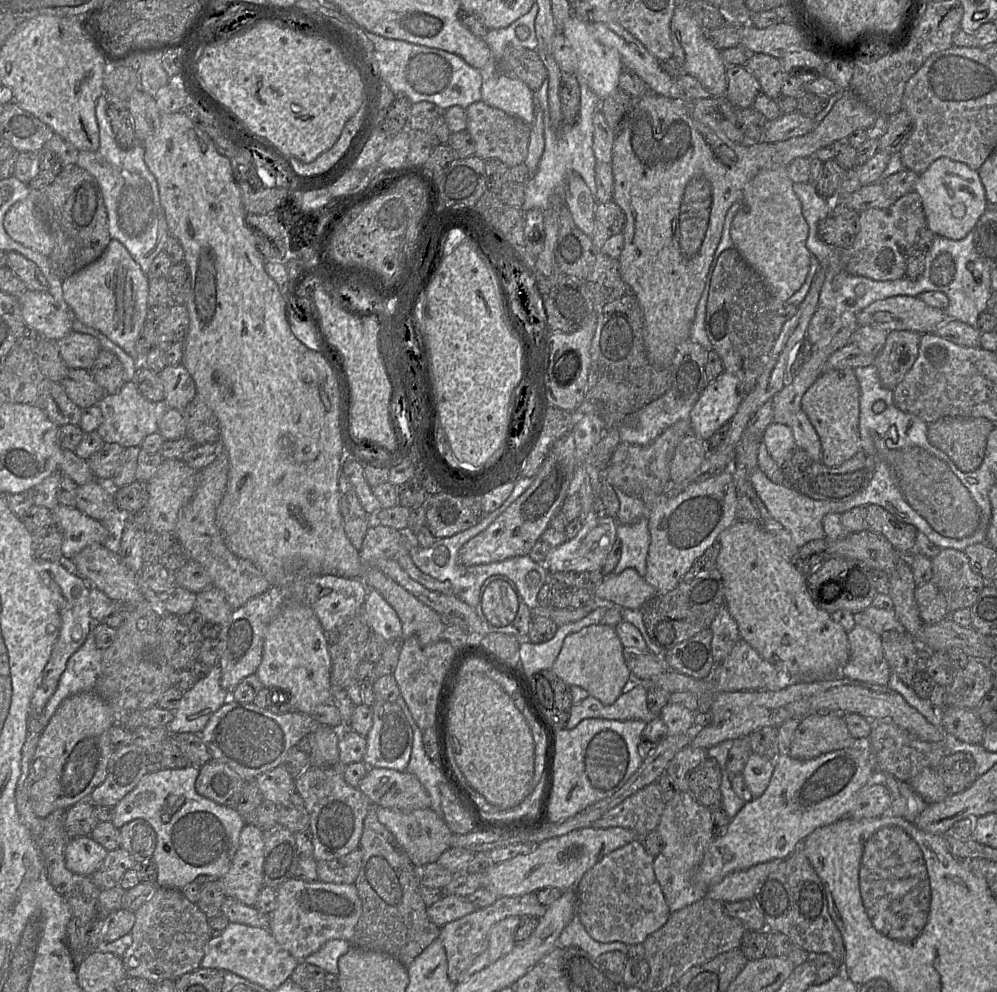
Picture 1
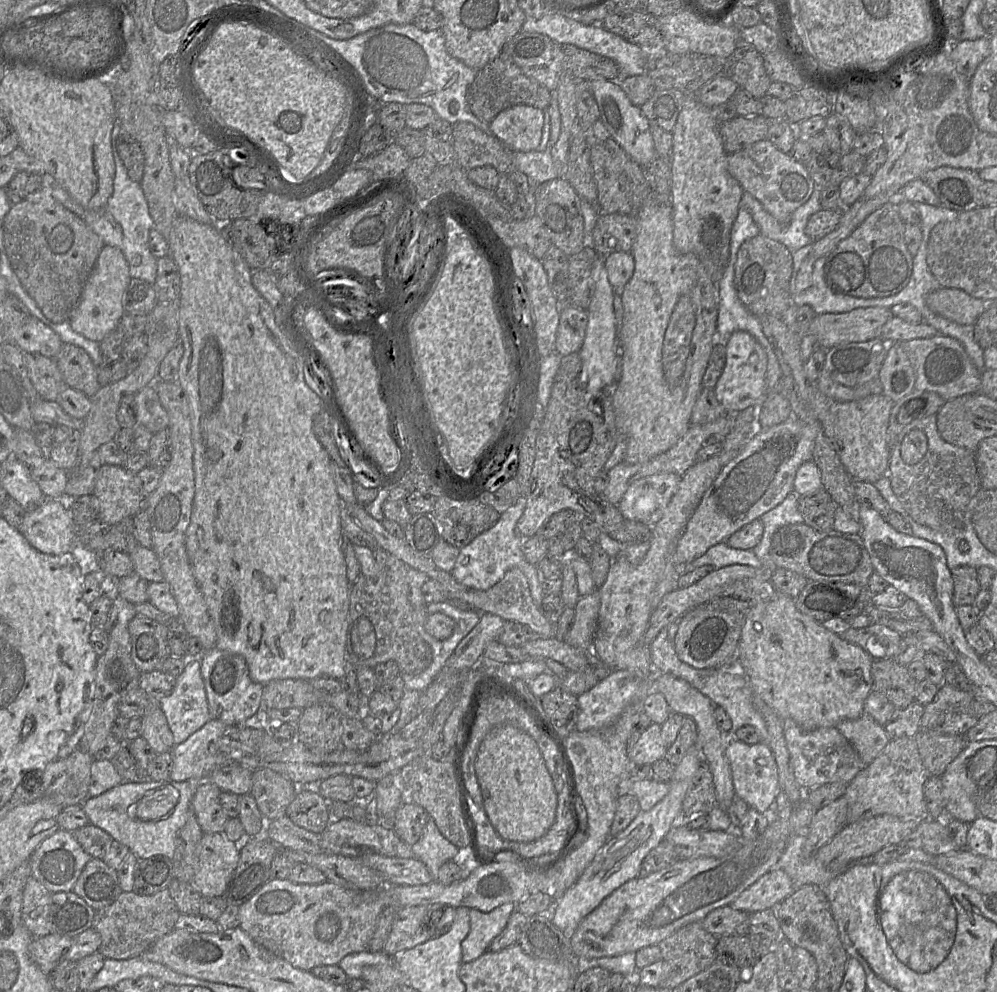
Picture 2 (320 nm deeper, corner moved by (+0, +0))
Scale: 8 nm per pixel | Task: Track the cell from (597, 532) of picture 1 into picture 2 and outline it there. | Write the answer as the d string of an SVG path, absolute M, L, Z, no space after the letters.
M660 473L635 480L626 490L617 507L629 520L655 525L675 493L681 476Z

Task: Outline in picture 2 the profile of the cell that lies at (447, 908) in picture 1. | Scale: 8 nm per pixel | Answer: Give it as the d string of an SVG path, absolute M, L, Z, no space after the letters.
M423 905L398 909L382 951L395 957L432 939L434 929L427 923L429 913L430 907Z

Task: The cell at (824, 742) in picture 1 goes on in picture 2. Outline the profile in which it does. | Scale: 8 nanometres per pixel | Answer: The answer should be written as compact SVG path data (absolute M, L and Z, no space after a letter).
M865 713L858 719L839 722L836 728L852 744L866 766L878 757L890 741L884 727Z

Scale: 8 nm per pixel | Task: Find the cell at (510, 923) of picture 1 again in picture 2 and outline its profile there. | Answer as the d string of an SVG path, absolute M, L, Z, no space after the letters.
M508 902L490 912L470 909L470 931L461 943L462 962L471 962L486 951L493 939L506 927L517 904Z

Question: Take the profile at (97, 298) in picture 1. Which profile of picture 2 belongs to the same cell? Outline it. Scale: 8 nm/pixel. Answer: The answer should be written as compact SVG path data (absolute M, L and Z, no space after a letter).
M104 245L70 315L71 328L89 340L101 342L117 328L124 314L123 297L130 280L129 266L122 251L117 247Z

